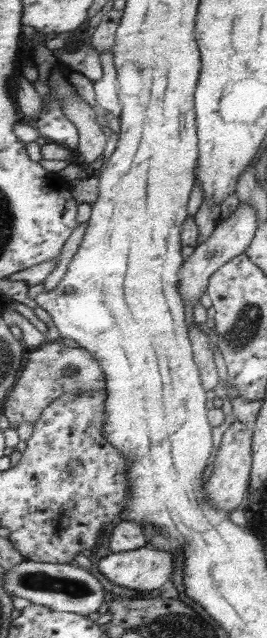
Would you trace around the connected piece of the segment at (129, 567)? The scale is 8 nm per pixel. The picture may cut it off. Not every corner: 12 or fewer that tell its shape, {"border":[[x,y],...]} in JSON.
{"border":[[148,545],[97,562],[118,586],[156,594],[172,580],[172,552]]}

